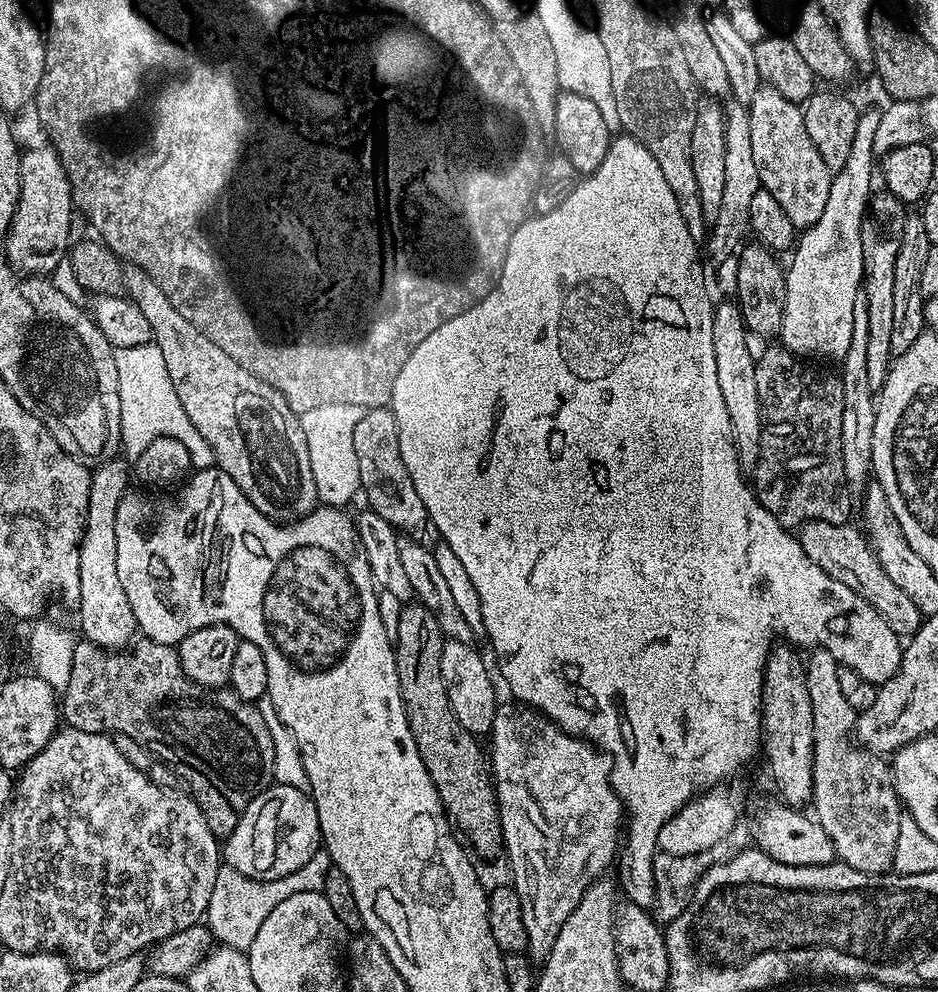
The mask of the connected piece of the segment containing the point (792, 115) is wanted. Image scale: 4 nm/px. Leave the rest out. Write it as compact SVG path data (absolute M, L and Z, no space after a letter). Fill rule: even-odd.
M762 86L751 105L747 107L750 122L750 141L758 178L767 192L786 210L790 222L798 230L809 228L822 210L826 210L826 198L830 198L833 173L822 162L822 154L814 150L810 134L806 134L806 122L801 105L790 102L778 94L778 90Z

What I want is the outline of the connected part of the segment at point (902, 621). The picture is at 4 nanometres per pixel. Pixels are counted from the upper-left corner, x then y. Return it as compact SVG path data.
M810 520L807 524L800 525L798 539L802 550L806 550L806 558L814 562L814 566L822 566L830 578L850 586L854 594L858 594L882 614L884 621L895 630L901 638L911 638L918 631L922 623L922 613L914 602L910 602L903 590L898 590L890 578L886 578L886 570L878 562L876 553L872 551L867 536L859 527L852 528L851 523L831 524L821 520Z

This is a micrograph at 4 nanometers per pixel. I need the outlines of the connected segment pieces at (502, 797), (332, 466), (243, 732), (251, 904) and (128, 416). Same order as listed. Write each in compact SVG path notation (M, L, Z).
M519 702L512 704L497 703L494 714L494 726L490 733L492 740L492 754L490 750L490 775L494 781L496 790L496 805L500 807L500 821L502 822L502 834L504 835L504 850L508 868L512 871L511 887L516 889L520 895L520 905L522 906L522 922L526 925L528 935L528 947L526 955L533 962L543 962L550 954L550 950L556 941L558 930L562 930L562 922L574 914L582 894L586 894L588 887L595 880L601 879L605 875L604 870L612 860L612 855L617 855L618 841L622 836L622 805L620 799L616 797L616 792L612 789L612 760L606 753L600 751L594 744L587 740L581 740L578 736L571 736L569 732L562 729L535 708L529 708Z
M349 404L334 406L318 406L314 410L299 413L302 434L306 434L306 442L310 450L310 470L314 470L316 483L316 499L321 505L329 508L343 509L344 504L351 502L360 492L360 475L358 474L358 457L354 454L354 426L358 426L365 409Z
M140 638L127 650L109 650L100 648L89 640L81 639L79 642L73 643L72 649L74 650L74 658L70 662L70 682L62 689L63 723L67 727L86 730L87 732L128 734L134 742L138 742L142 747L148 749L157 760L163 761L169 766L184 784L188 783L189 789L187 788L187 791L202 810L212 833L218 838L227 838L234 830L234 826L238 826L246 806L250 806L252 797L269 787L274 780L274 742L270 738L270 730L266 730L266 722L262 718L259 707L253 701L238 698L238 694L234 694L231 687L225 686L206 691L202 686L198 686L182 670L180 653L171 644L155 644L153 640Z
M324 850L314 853L306 866L298 866L298 870L273 880L251 880L248 876L238 874L238 870L222 866L218 870L218 878L214 878L214 890L210 894L206 913L206 927L223 947L247 950L254 942L254 934L258 934L258 926L266 922L266 914L270 914L278 902L286 902L290 894L323 892L324 876L333 866L332 857Z
M155 342L134 346L133 348L115 349L118 366L118 390L120 391L120 442L123 451L128 451L127 459L134 462L158 438L178 438L190 450L193 469L211 468L216 464L216 456L212 447L202 438L182 410L182 402L178 402L178 394L174 390L174 382L170 382L170 374L166 374L166 361L162 359L162 350L158 350Z

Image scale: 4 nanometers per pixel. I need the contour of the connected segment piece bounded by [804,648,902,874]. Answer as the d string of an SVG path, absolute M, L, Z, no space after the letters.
M813 648L807 653L804 673L806 690L810 690L810 707L814 709L814 786L811 807L816 807L814 819L834 844L839 863L848 864L859 872L884 874L892 868L894 850L898 846L898 826L902 815L900 796L892 781L892 769L883 755L868 752L854 743L854 729L858 713L846 702L838 683L841 665L824 648Z

